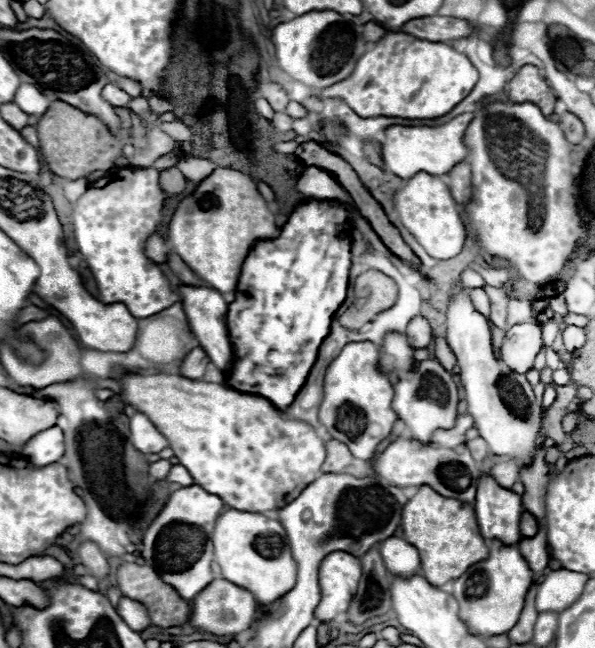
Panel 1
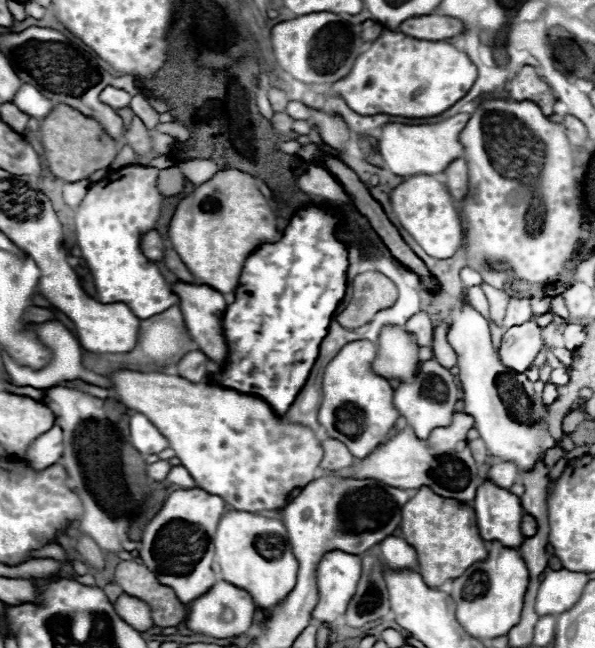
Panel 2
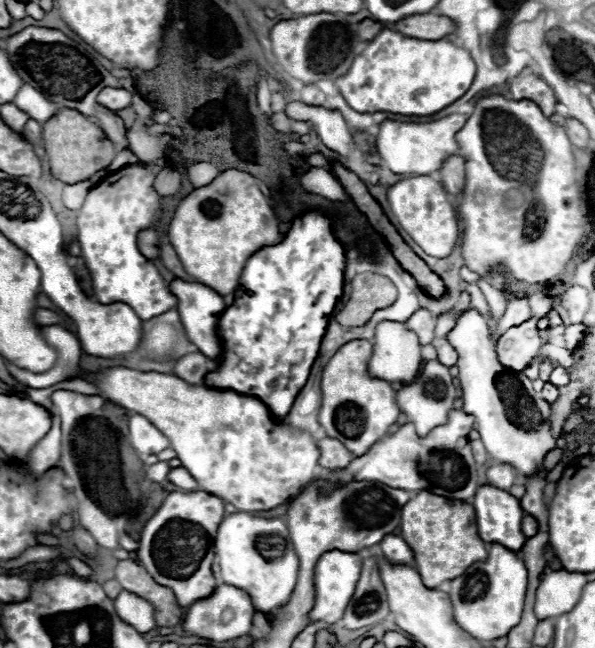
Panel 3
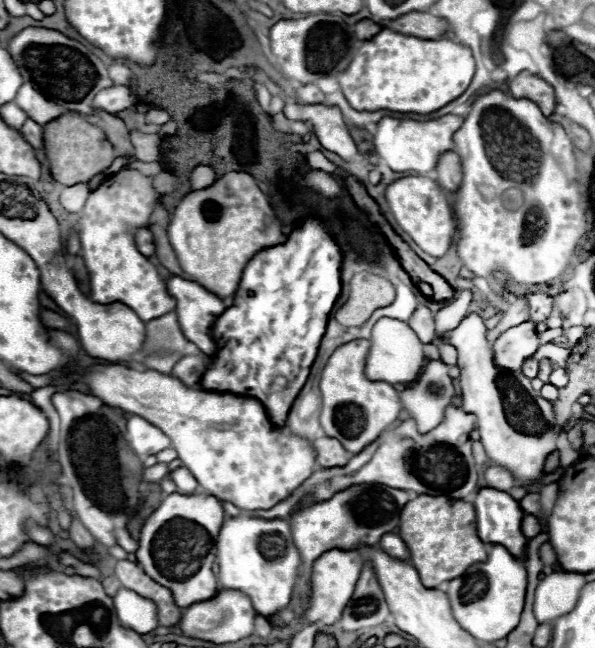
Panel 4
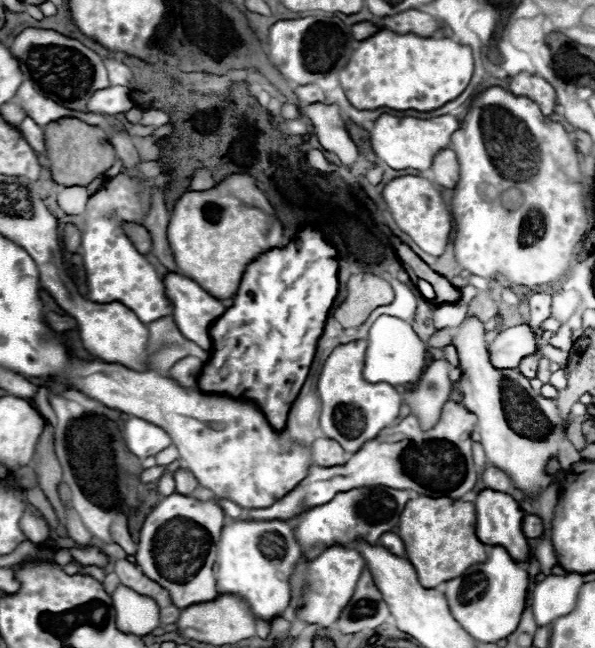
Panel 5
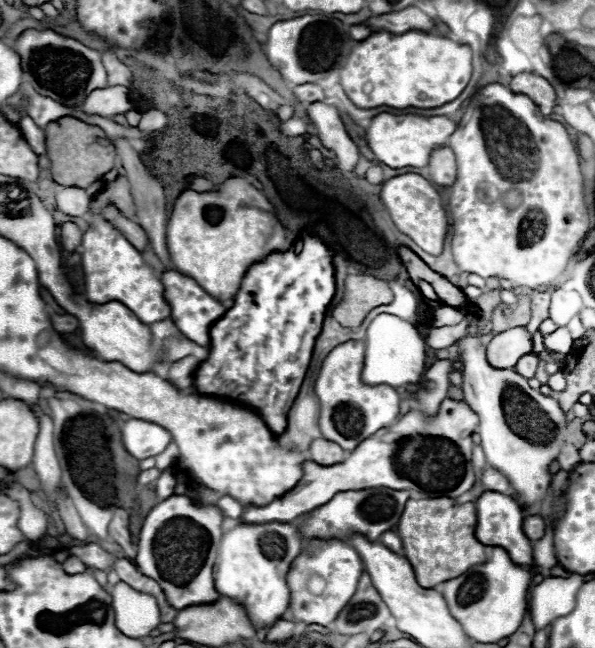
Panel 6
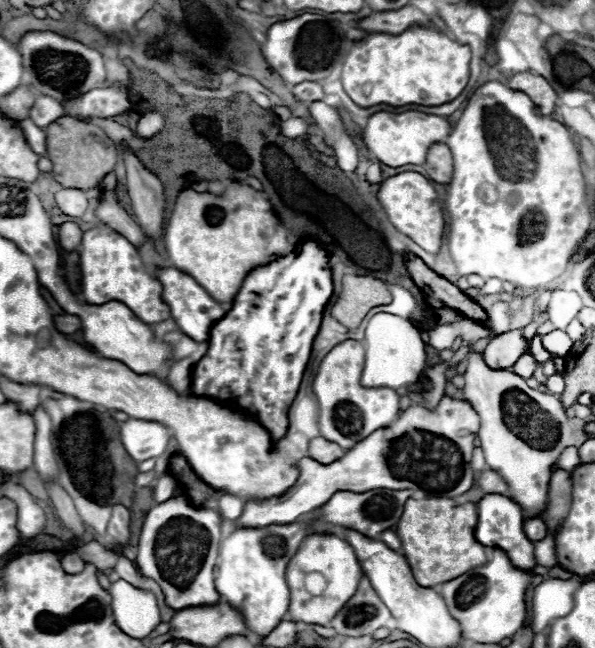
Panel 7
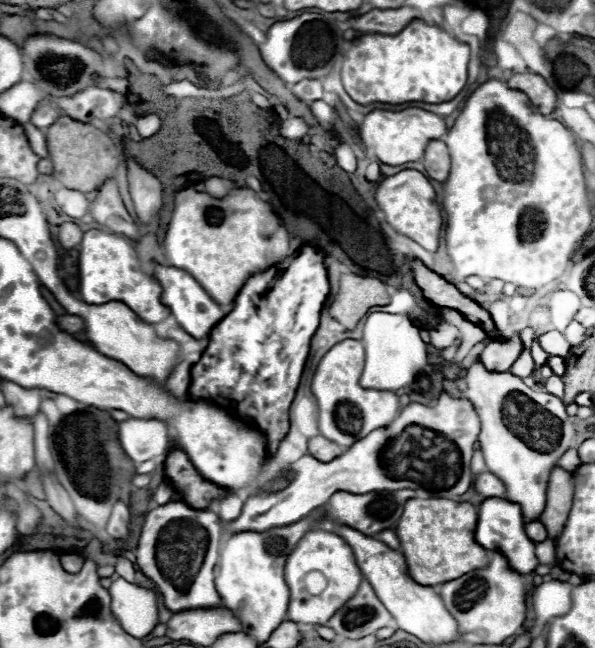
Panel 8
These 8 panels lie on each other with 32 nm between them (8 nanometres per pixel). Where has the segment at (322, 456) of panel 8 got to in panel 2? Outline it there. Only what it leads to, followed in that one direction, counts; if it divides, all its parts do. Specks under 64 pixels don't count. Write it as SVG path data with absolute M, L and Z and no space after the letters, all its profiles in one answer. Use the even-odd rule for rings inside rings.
M334 438L322 440L322 450L324 450L324 458L322 458L320 466L324 470L340 472L354 462L354 456L348 452L348 448L340 440L334 440Z

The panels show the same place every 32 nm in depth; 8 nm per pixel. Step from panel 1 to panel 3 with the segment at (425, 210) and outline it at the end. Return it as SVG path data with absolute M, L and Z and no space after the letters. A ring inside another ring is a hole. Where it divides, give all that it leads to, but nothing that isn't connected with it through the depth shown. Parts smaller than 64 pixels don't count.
M412 176L396 182L388 188L388 204L400 222L400 226L412 236L412 240L430 256L444 258L452 252L452 248L458 244L458 218L456 210L452 208L452 202L442 188L440 182L436 182L430 176Z

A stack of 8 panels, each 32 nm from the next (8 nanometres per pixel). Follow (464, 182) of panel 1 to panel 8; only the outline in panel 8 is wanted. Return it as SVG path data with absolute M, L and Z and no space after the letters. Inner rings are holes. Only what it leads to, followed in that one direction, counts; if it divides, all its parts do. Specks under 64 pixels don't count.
M430 140L426 146L426 156L424 156L424 168L430 178L444 182L450 172L450 154L448 148L442 140Z

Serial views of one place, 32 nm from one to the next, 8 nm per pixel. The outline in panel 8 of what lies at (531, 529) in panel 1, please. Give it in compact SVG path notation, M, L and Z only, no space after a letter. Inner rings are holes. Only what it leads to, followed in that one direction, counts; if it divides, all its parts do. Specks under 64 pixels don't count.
M538 520L526 524L526 534L528 534L528 538L534 540L534 542L542 542L542 540L546 540L546 528L544 528Z

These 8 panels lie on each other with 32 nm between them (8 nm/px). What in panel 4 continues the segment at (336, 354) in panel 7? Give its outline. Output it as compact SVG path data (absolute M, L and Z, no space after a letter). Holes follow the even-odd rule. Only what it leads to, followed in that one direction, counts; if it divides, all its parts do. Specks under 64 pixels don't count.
M352 340L338 346L326 362L320 378L320 426L328 438L336 438L352 454L362 452L370 442L374 442L390 424L396 422L400 412L400 400L394 386L386 382L370 382L364 376L368 350L368 340Z

